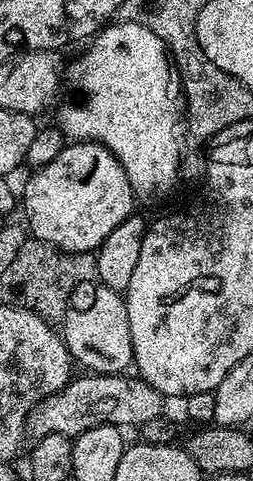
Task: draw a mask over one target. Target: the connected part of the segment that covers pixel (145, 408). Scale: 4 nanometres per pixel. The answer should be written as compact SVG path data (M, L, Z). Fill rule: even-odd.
M83 372L72 377L65 388L38 402L29 415L29 434L32 439L46 434L63 434L74 439L76 434L98 426L142 427L149 420L164 417L165 399L149 383L138 376L127 378L122 374L97 374Z

